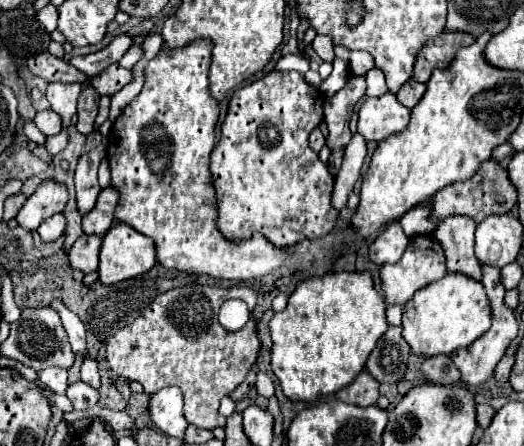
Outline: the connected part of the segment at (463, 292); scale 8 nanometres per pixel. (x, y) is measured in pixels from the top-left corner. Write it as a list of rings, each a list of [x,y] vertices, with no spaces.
[[[447,274],[439,282],[433,282],[421,288],[405,306],[403,306],[403,338],[411,346],[411,352],[423,358],[431,358],[437,354],[453,354],[457,348],[465,348],[475,342],[485,330],[491,326],[491,306],[485,298],[485,290],[481,282],[473,282],[473,278],[465,274]]]

